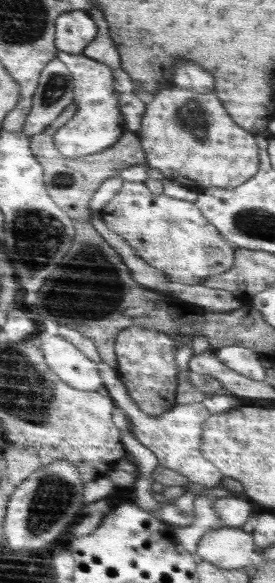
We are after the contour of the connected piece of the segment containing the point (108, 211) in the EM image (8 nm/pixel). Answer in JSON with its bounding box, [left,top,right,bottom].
[101,182,235,285]

